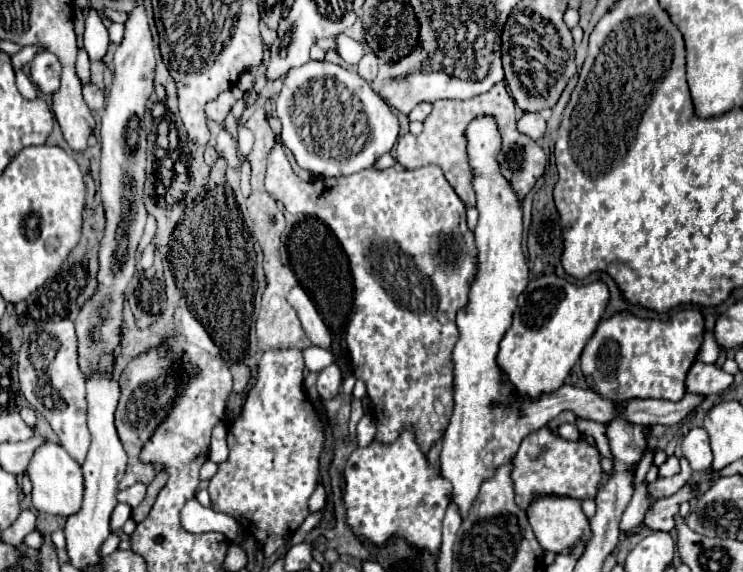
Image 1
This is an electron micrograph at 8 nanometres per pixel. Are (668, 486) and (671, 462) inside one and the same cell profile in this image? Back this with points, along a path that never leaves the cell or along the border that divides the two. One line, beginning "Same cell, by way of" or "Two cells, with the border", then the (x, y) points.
Two cells, with the border (658, 478), (671, 477), (672, 475), (676, 475), (676, 473), (679, 473), (679, 460)

